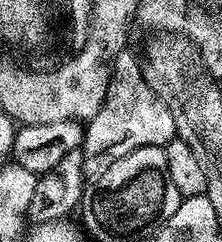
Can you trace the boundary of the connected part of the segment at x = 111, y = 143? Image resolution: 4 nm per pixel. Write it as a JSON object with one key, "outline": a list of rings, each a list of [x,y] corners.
{"outline":[[[131,50],[119,52],[112,62],[112,76],[108,80],[106,98],[98,110],[98,114],[87,123],[84,130],[84,154],[85,177],[95,178],[103,174],[118,158],[130,154],[139,148],[154,146],[163,148],[172,140],[177,139],[174,126],[174,114],[150,90],[150,86],[144,77],[144,69],[141,61]]]}

